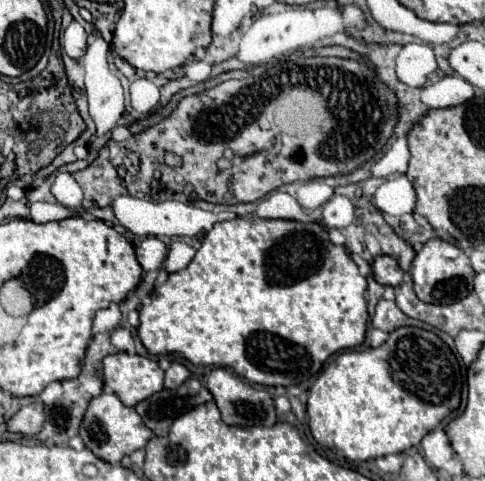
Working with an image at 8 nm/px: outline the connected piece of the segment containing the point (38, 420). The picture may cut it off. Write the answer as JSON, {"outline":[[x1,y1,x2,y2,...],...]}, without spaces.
{"outline":[[35,402,35,404,23,406,15,416,11,416,7,422,7,430,23,434,23,436,33,436,41,430,43,420,45,420,43,404]]}

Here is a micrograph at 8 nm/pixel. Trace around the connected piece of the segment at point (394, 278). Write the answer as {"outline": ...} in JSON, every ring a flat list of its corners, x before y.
{"outline":[[377,256,377,260,371,262,371,274,383,286,397,286,403,280,403,270,393,256]]}

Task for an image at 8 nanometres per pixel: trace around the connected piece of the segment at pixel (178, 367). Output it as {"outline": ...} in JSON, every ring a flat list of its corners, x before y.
{"outline":[[171,362,165,372,165,388,179,388,189,378,189,370,181,362]]}

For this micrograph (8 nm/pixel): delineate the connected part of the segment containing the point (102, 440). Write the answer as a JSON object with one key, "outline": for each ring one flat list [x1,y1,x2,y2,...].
{"outline":[[103,392,95,396,85,412,85,418,79,428,79,436,83,444,101,460,109,464,121,464,121,458,145,448,145,444,151,440,153,432,143,424,141,416,135,412,135,408,127,408,121,404,121,400,113,392]]}

